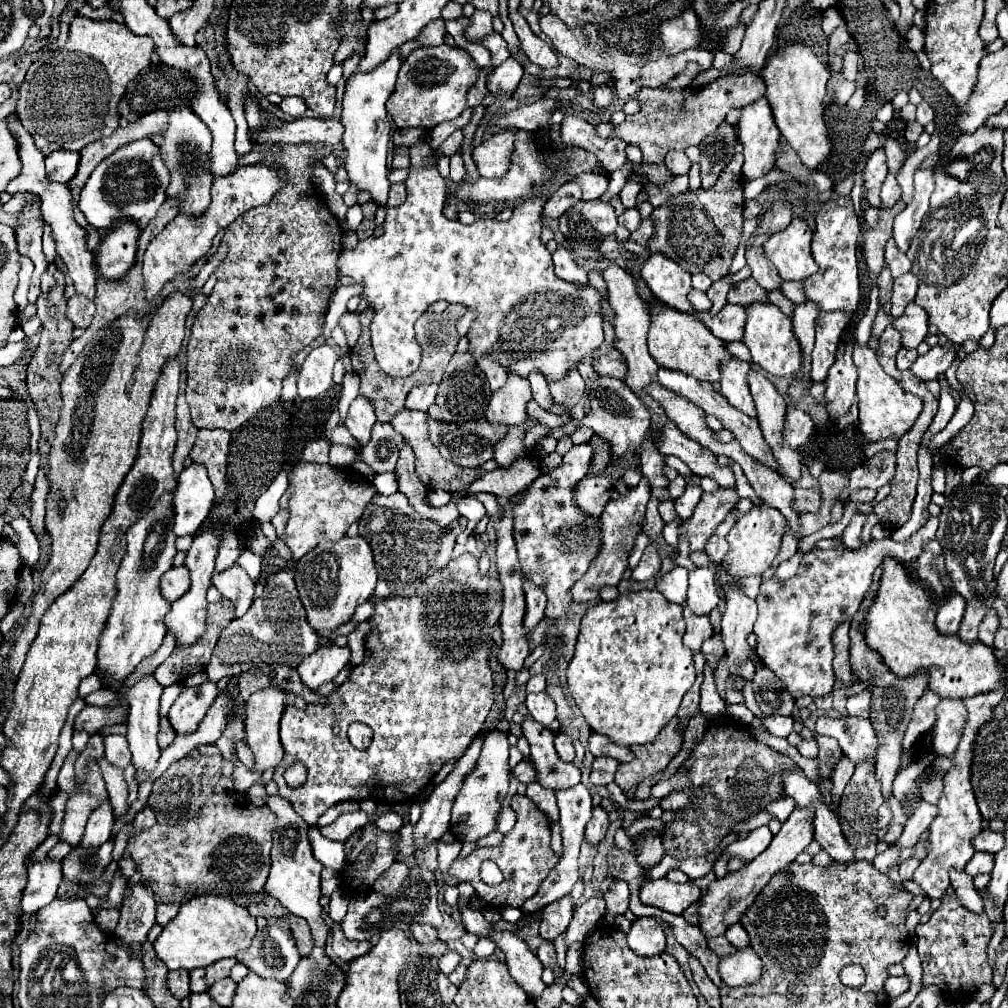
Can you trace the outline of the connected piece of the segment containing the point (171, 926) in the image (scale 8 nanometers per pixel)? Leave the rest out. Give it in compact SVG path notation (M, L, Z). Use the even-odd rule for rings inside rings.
M215 894L195 896L181 904L179 914L163 928L159 938L153 942L153 948L157 958L163 960L169 970L205 968L215 960L235 956L241 948L247 948L255 930L255 918L247 908L237 906L233 900Z

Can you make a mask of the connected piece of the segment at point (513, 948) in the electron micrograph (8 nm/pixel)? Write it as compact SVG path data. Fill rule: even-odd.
M493 932L489 934L489 938L493 938L497 942L497 948L505 952L509 972L521 984L527 996L539 998L547 988L545 982L541 980L543 974L541 960L537 960L537 956L529 950L529 946L513 932Z

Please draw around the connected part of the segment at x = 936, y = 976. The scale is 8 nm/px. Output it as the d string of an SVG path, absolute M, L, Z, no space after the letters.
M953 888L945 892L941 898L941 906L933 912L931 920L927 924L919 924L915 928L917 934L917 950L923 964L923 980L921 984L935 984L947 994L975 994L981 984L993 982L993 972L987 964L987 944L993 936L993 930L989 928L989 920L985 920L985 914L973 914L965 910L957 898Z

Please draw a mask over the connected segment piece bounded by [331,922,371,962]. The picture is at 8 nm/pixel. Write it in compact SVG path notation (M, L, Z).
M333 922L331 924L331 948L333 948L333 954L343 960L343 962L349 962L357 956L363 956L365 952L371 950L371 942L355 942L355 940L349 940L343 932L341 932L341 922Z

